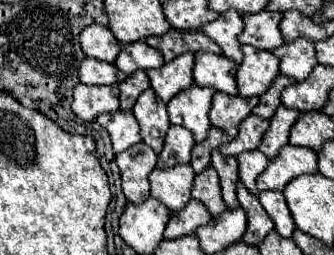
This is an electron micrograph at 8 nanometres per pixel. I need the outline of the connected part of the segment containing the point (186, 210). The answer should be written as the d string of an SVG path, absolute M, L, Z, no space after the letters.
M189 199L189 203L181 209L181 213L171 213L165 229L165 239L191 235L199 225L207 225L209 221L211 221L211 213L207 211L207 207L201 201Z

